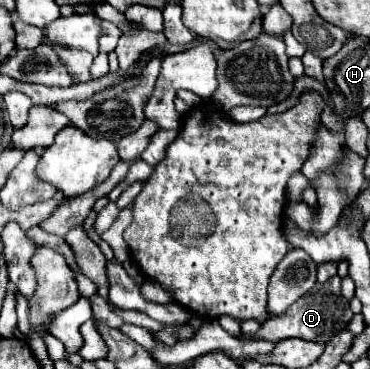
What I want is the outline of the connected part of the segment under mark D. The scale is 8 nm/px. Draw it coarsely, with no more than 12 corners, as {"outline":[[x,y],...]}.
{"outline":[[341,277],[315,283],[285,315],[243,339],[327,343],[353,311]]}

